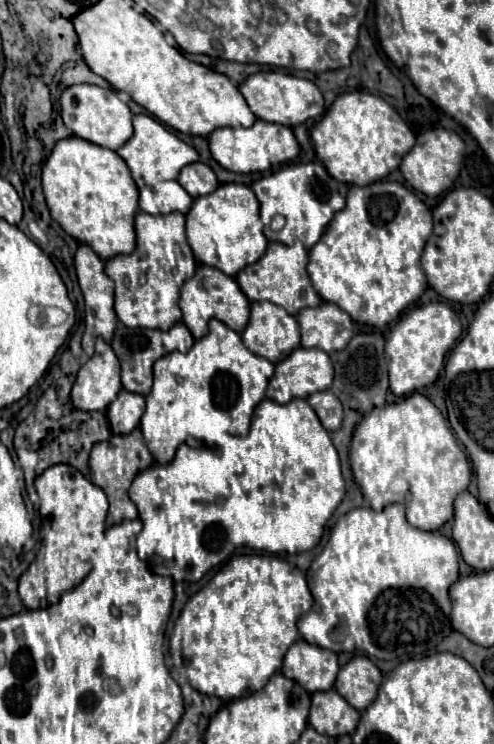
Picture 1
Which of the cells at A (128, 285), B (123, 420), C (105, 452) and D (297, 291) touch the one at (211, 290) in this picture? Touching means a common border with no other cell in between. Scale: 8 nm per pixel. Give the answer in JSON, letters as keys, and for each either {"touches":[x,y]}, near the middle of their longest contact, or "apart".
{"A":{"touches":[179,290]},"B":"apart","C":"apart","D":{"touches":[241,290]}}

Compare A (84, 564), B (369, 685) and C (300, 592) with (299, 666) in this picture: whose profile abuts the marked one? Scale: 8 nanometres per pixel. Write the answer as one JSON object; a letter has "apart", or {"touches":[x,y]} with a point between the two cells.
{"A":"apart","B":{"touches":[336,677]},"C":{"touches":[285,653]}}

